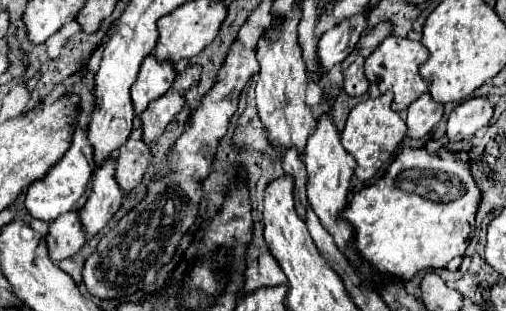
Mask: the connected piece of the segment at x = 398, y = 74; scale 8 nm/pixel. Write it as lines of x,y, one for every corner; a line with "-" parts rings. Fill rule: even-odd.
387,36
375,52
365,60
365,76
369,84
375,84
379,92
391,90
395,94
393,98
393,110
403,112
419,94
427,92
427,82
419,78
419,66
429,58
427,48
421,42
413,42
409,38
399,38
399,36

